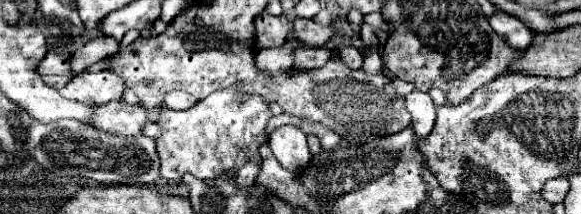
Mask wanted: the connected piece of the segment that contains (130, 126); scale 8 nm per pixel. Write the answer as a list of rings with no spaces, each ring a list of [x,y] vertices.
[[[111,101],[95,111],[91,125],[113,135],[139,135],[147,123],[147,111],[141,105]]]

